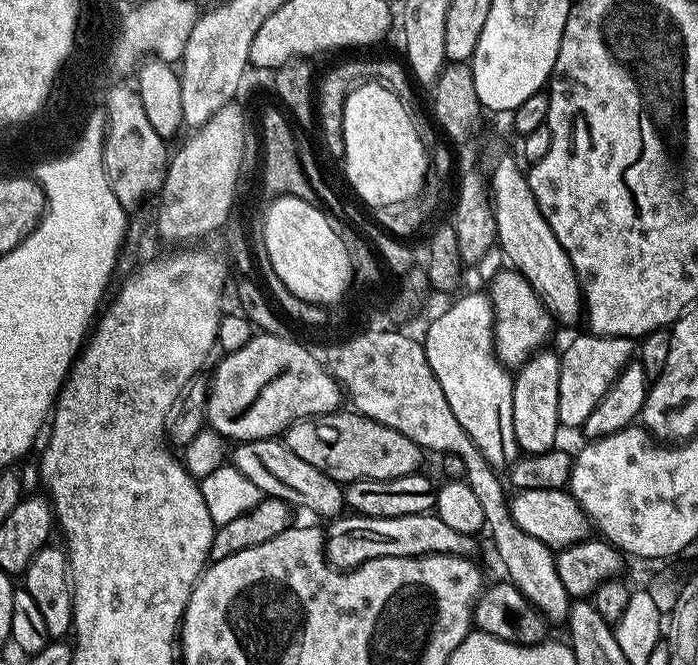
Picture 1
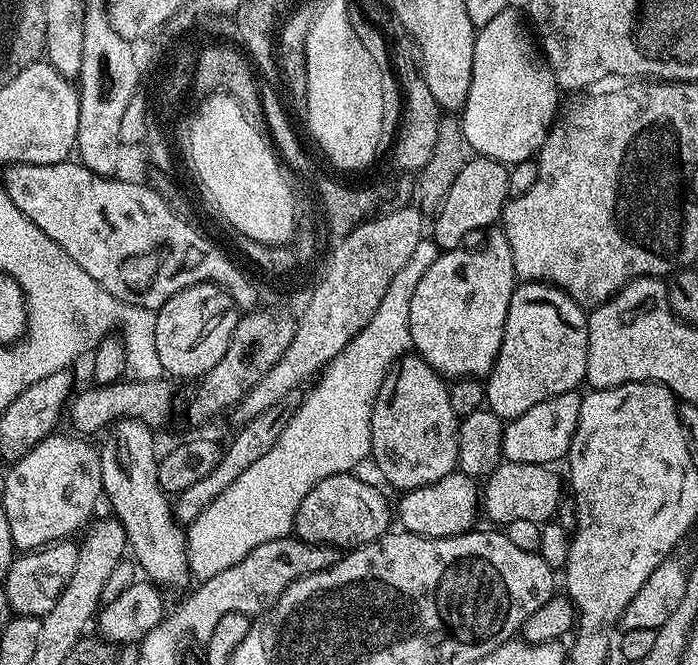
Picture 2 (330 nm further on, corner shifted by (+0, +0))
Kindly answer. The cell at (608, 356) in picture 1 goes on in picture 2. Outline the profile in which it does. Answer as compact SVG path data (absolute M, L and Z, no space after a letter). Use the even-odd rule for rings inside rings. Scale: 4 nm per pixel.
M567 392L554 399L540 403L538 408L532 408L526 414L514 421L509 421L503 432L503 459L507 463L542 464L545 466L563 461L569 446L572 445L573 435L576 433L577 420L581 412L581 395Z

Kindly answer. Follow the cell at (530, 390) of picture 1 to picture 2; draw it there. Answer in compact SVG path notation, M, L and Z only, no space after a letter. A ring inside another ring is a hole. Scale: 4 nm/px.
M517 283L506 314L500 352L483 385L487 411L499 416L501 421L514 421L548 399L577 391L579 384L583 385L586 380L587 357L588 318L585 309L573 301L567 292L553 284Z

